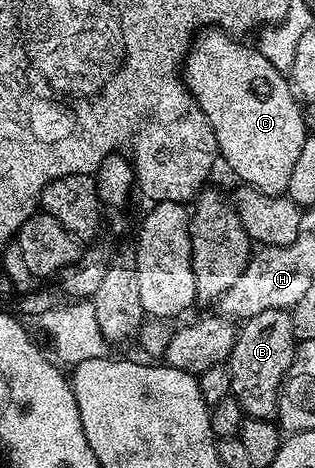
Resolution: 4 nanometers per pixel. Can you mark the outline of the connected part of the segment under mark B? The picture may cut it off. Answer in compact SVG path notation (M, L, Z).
M288 309L261 310L261 314L242 321L225 363L231 375L231 395L238 400L248 417L271 420L276 415L279 393L295 360L296 347L295 331Z

